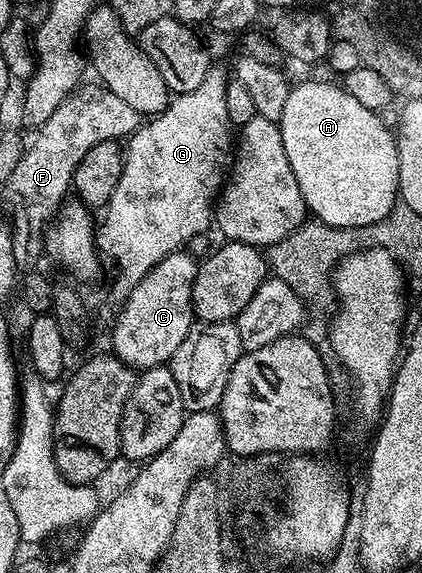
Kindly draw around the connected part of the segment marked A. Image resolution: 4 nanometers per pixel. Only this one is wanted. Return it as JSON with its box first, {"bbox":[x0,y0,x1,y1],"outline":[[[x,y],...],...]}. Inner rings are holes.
{"bbox":[279,81,399,227],"outline":[[[305,81],[302,85],[294,84],[287,95],[287,103],[283,106],[283,113],[279,122],[283,151],[287,153],[287,163],[291,163],[291,171],[295,171],[295,179],[299,183],[299,191],[305,200],[306,210],[316,220],[331,227],[363,227],[376,221],[381,221],[393,209],[399,201],[399,151],[397,150],[397,138],[394,130],[389,129],[380,121],[378,114],[372,109],[363,107],[355,95],[351,95],[340,84],[328,85],[325,81]]]}

